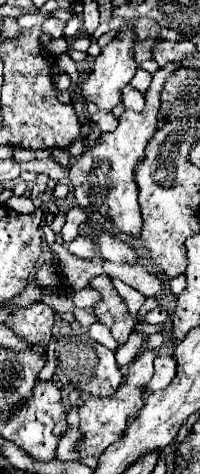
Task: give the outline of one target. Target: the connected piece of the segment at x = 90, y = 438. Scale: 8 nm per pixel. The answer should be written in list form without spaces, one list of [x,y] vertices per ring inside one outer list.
[[[147,336],[145,340],[145,348],[141,352],[141,356],[137,356],[131,364],[129,364],[129,374],[127,374],[127,380],[125,384],[111,396],[111,398],[89,398],[81,408],[79,408],[79,418],[81,418],[81,432],[83,432],[83,442],[77,446],[79,448],[79,454],[81,458],[85,456],[101,456],[101,452],[105,452],[105,448],[113,442],[117,442],[125,428],[127,428],[127,422],[133,414],[139,412],[139,408],[143,408],[143,386],[151,380],[153,376],[153,360],[157,358],[159,354],[159,348],[163,344],[163,336]]]

